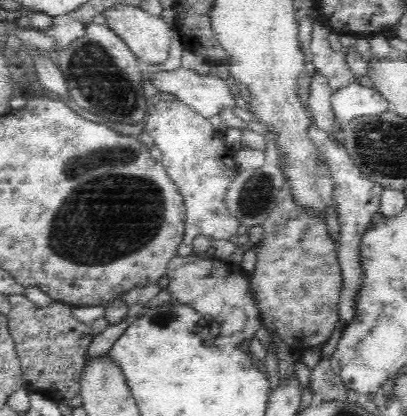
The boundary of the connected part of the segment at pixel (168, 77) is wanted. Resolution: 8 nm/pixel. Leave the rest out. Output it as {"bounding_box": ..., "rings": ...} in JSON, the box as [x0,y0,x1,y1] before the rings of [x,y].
{"bounding_box":[148,65,241,119],"rings":[[[181,65],[172,71],[154,72],[149,75],[148,81],[160,93],[164,92],[176,96],[180,102],[208,119],[220,114],[222,109],[232,110],[241,103],[239,98],[234,98],[227,81],[220,79],[213,72],[208,76],[198,76],[193,69]]]}

